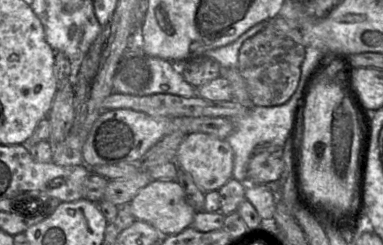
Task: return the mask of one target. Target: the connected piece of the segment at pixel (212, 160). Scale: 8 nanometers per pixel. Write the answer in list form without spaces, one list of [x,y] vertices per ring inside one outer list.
[[[194,132],[186,135],[182,140],[174,161],[179,168],[188,172],[195,184],[206,193],[219,190],[232,178],[234,153],[226,139]]]

